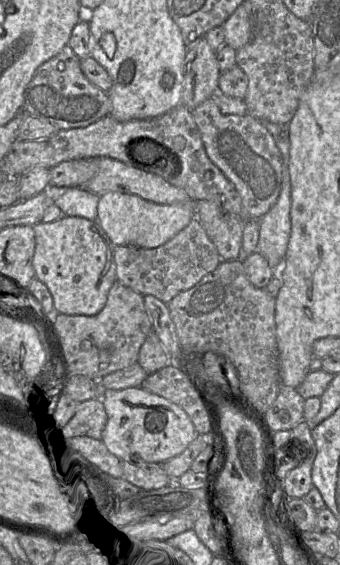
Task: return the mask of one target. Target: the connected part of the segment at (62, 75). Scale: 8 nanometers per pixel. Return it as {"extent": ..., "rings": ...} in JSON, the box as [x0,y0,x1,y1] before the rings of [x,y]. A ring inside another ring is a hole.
{"extent":[25,45,112,130],"rings":[[[66,45],[56,56],[44,62],[35,71],[25,91],[25,112],[27,115],[47,121],[59,130],[87,127],[111,114],[112,104],[108,94],[93,85],[80,68],[80,59],[72,48]]]}

